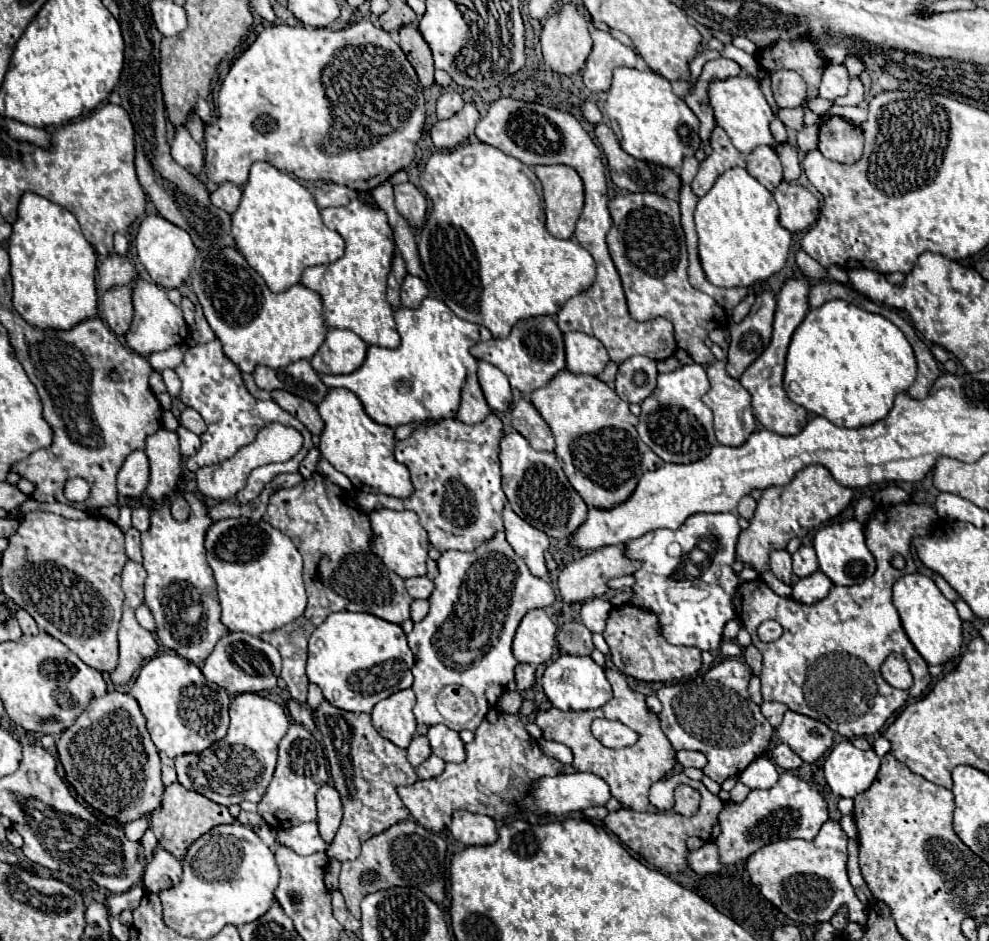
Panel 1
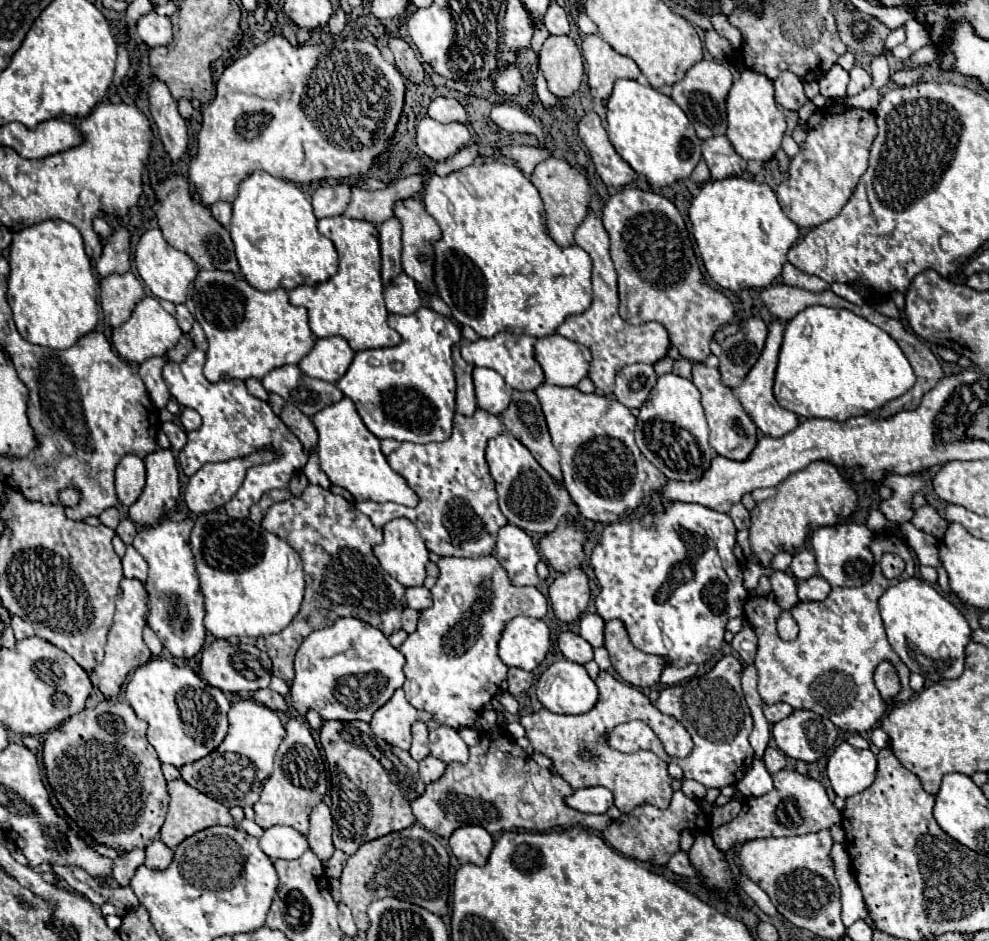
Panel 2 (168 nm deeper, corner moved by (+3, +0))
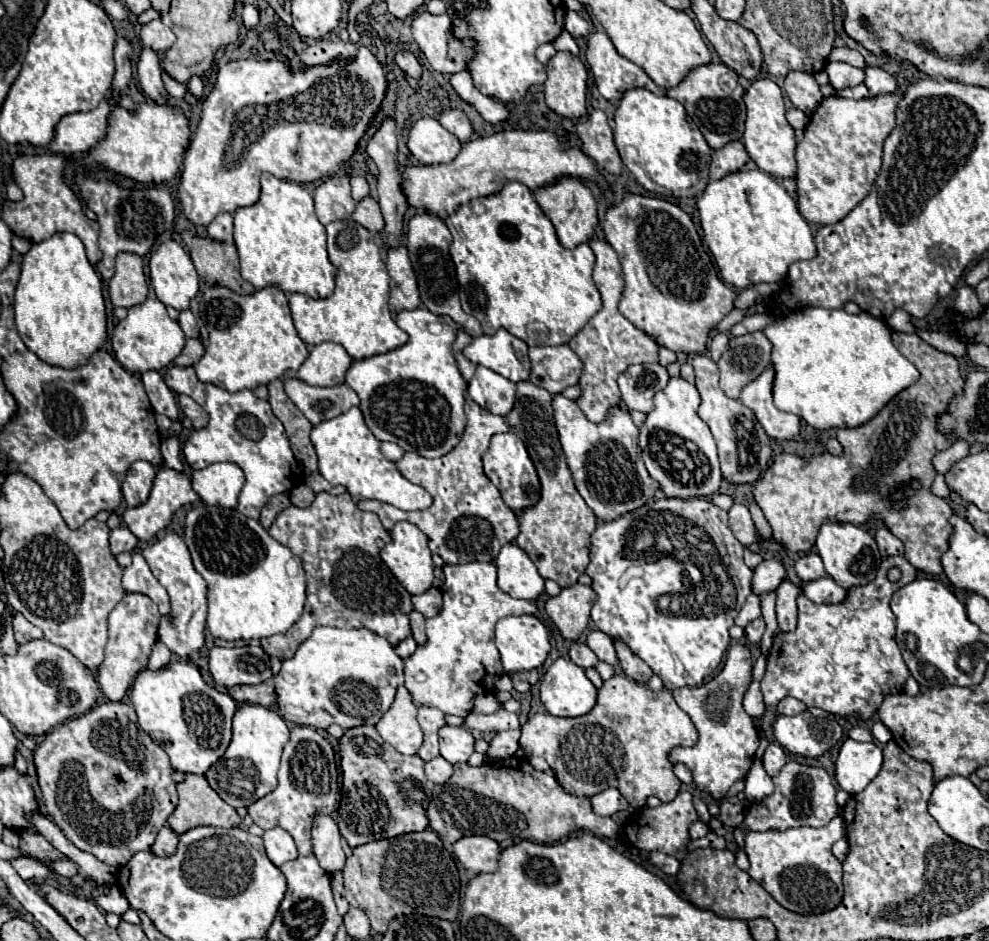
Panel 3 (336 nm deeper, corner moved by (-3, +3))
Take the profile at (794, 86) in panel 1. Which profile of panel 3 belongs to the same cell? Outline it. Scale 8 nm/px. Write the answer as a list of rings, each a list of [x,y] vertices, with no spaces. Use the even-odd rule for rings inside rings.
[[[790,72],[784,80],[784,92],[788,94],[790,102],[806,116],[812,116],[824,98],[814,76],[806,72]]]

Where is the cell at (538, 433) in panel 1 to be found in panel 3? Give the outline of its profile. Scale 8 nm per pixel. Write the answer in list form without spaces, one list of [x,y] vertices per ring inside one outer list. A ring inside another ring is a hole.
[[[518,382],[516,404],[506,418],[510,430],[524,442],[540,480],[540,500],[534,506],[516,512],[520,534],[514,542],[530,556],[542,578],[554,580],[560,588],[568,588],[588,566],[590,536],[596,530],[596,516],[578,494],[558,442],[552,416],[552,394],[532,382]]]

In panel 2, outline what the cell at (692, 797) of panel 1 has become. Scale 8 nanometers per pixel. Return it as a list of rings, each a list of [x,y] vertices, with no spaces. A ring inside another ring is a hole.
[[[600,671],[596,685],[600,689],[600,699],[590,711],[582,715],[558,715],[548,709],[540,709],[532,715],[520,717],[534,751],[550,757],[554,761],[554,769],[572,785],[572,789],[592,785],[608,787],[614,793],[614,805],[622,813],[630,813],[638,805],[666,809],[672,801],[672,779],[668,775],[668,763],[652,751],[638,751],[632,755],[620,753],[604,741],[604,735],[618,723],[634,719],[648,721],[648,727],[662,741],[668,755],[686,757],[692,751],[692,739],[688,737],[688,731],[674,717],[660,713],[640,689],[618,681],[608,671]]]

